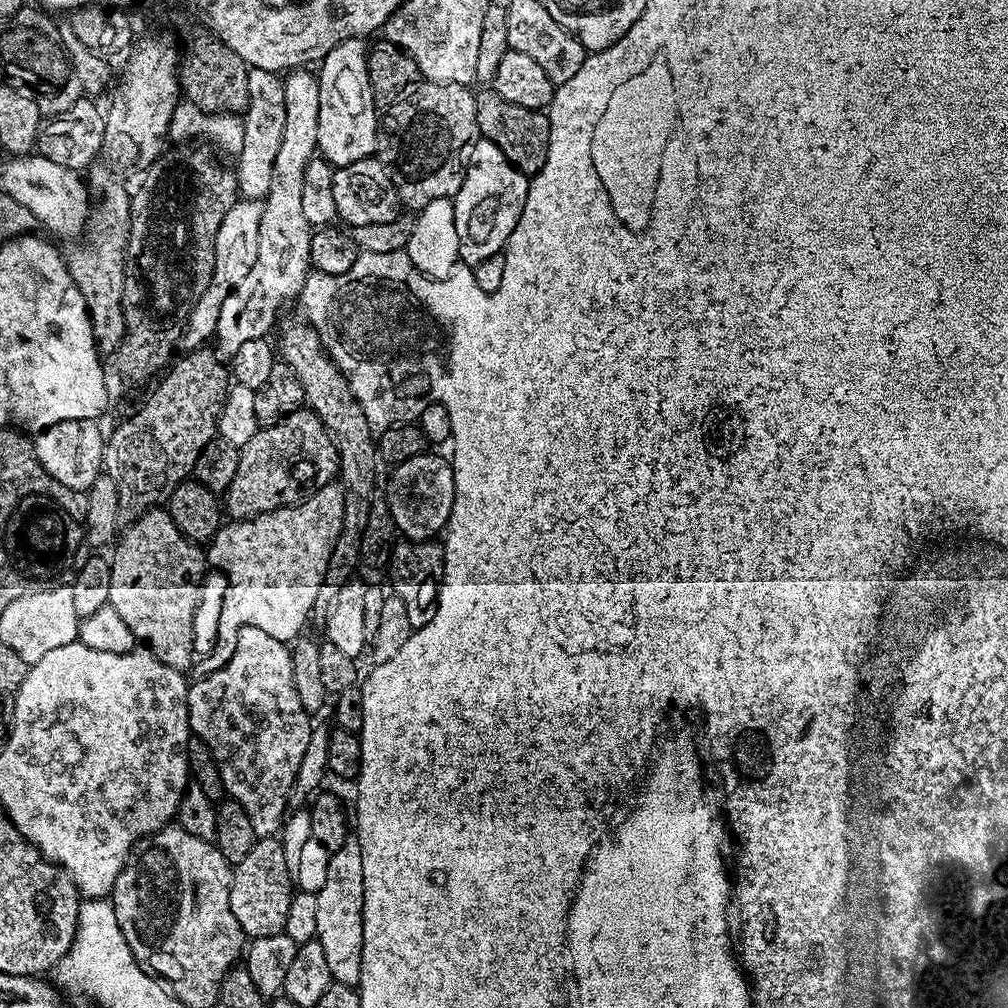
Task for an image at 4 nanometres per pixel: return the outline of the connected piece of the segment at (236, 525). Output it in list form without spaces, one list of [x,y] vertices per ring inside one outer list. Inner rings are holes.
[[[333,482],[325,488],[316,489],[298,504],[263,512],[251,520],[228,522],[219,528],[207,545],[206,560],[211,567],[213,564],[228,575],[229,596],[220,608],[220,621],[216,624],[216,645],[212,652],[193,663],[190,669],[193,677],[209,676],[214,670],[226,666],[228,659],[236,653],[236,635],[246,626],[258,626],[258,630],[266,630],[266,634],[285,642],[291,642],[303,633],[300,631],[320,596],[320,587],[326,584],[330,550],[334,550],[334,542],[342,530],[343,513],[344,494],[339,483]]]

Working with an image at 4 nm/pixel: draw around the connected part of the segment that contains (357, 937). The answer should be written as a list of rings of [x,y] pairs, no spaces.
[[[354,838],[345,840],[337,852],[328,857],[326,882],[322,890],[316,893],[318,902],[318,930],[316,939],[326,954],[326,966],[330,966],[333,981],[338,984],[359,985],[362,970],[362,922],[364,921],[364,879],[362,878],[362,850]]]

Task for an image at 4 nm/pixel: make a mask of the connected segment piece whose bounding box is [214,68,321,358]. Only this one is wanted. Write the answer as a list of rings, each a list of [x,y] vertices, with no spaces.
[[[295,69],[284,79],[284,93],[286,94],[286,127],[282,134],[282,144],[275,159],[274,171],[271,175],[270,190],[263,200],[262,220],[259,222],[258,254],[250,271],[238,282],[238,286],[222,302],[222,310],[218,314],[215,343],[220,343],[218,352],[221,357],[230,358],[238,346],[250,342],[250,338],[265,338],[268,331],[277,323],[276,311],[287,300],[295,301],[304,289],[305,278],[311,271],[309,258],[310,242],[313,229],[303,213],[302,193],[305,168],[317,153],[318,138],[318,110],[321,108],[321,92],[319,79],[307,69]]]

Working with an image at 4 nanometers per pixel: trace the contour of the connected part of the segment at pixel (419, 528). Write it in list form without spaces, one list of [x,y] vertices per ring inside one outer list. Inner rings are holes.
[[[426,450],[420,456],[395,465],[391,472],[386,499],[397,533],[411,541],[431,541],[436,536],[435,532],[443,533],[456,493],[451,463],[440,456],[431,456],[431,451]]]

